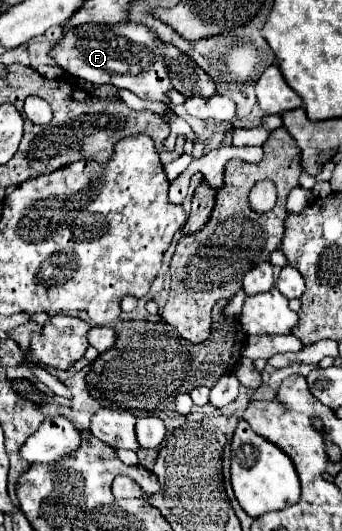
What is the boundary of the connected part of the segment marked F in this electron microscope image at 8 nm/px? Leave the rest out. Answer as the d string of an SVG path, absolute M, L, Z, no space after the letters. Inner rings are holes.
M87 23L75 29L65 29L61 41L49 51L49 57L55 59L67 75L79 77L93 85L113 85L117 89L127 89L141 99L165 101L165 93L171 87L165 61L159 55L157 35L147 27L135 23L115 23L99 25Z

